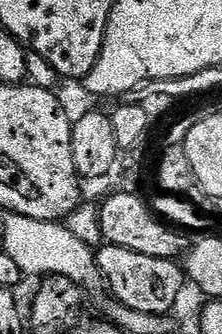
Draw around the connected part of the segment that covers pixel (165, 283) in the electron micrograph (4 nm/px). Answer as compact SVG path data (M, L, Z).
M103 243L101 247L96 252L100 274L114 299L128 306L128 310L140 310L140 314L164 316L175 311L173 308L182 296L182 287L188 284L183 265L178 260L151 258L148 254L136 254L136 250L124 250L124 246L115 244Z

